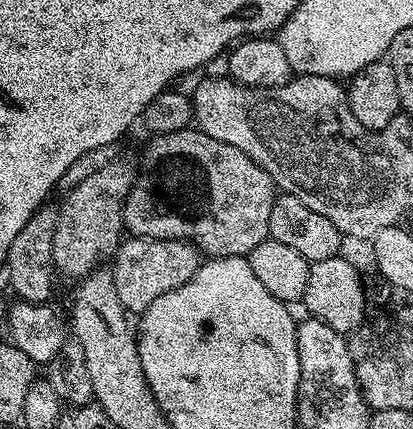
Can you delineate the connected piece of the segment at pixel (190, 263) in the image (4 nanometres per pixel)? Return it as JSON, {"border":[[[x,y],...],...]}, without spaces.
{"border":[[[126,239],[111,262],[115,290],[119,290],[119,302],[123,302],[126,313],[143,313],[147,306],[151,306],[151,302],[155,302],[155,298],[163,298],[163,294],[189,281],[201,269],[202,263],[202,253],[185,240]]]}

